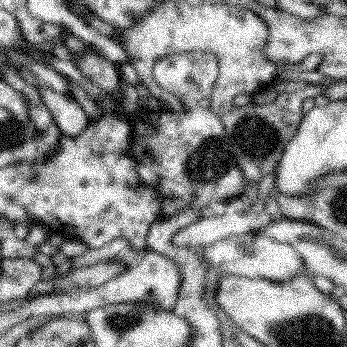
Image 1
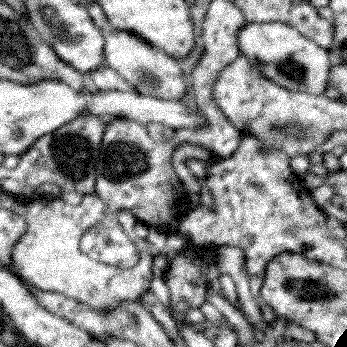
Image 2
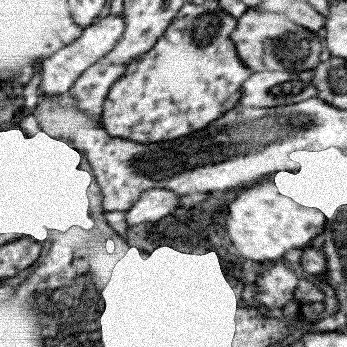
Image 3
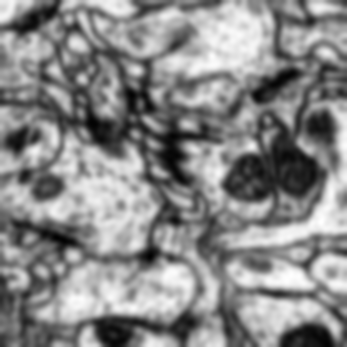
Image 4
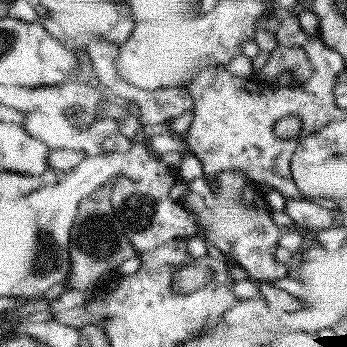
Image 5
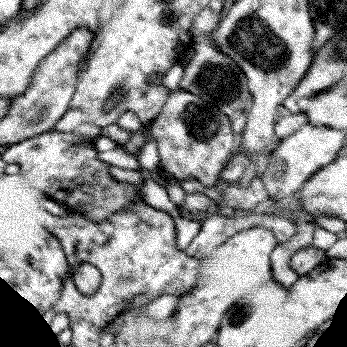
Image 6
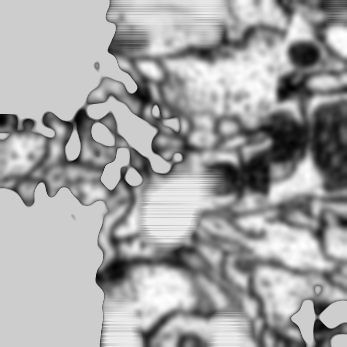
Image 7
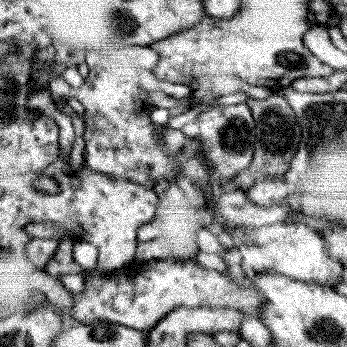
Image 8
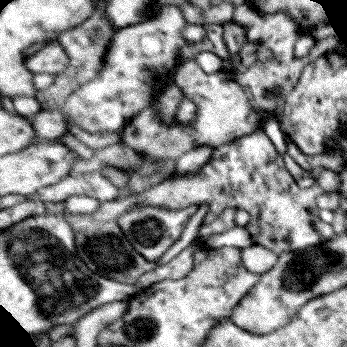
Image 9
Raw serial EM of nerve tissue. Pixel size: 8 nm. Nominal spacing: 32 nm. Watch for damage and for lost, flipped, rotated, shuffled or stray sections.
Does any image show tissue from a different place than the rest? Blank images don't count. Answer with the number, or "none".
3

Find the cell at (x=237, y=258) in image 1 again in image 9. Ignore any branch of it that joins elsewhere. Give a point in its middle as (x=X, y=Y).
(x=24, y=172)

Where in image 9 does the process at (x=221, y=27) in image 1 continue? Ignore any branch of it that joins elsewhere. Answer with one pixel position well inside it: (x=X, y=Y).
(x=170, y=318)

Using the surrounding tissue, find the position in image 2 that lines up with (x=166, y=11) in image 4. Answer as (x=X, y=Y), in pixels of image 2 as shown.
(x=103, y=333)

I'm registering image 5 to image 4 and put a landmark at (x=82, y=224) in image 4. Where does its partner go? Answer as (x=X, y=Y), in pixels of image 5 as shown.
(x=248, y=97)

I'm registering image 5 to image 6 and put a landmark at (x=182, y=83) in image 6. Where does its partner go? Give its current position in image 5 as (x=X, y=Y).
(x=129, y=254)

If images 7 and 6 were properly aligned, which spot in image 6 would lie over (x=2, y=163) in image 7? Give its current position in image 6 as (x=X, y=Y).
(x=43, y=273)

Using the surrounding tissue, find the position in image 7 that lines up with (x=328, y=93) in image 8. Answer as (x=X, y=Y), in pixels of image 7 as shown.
(x=339, y=93)

